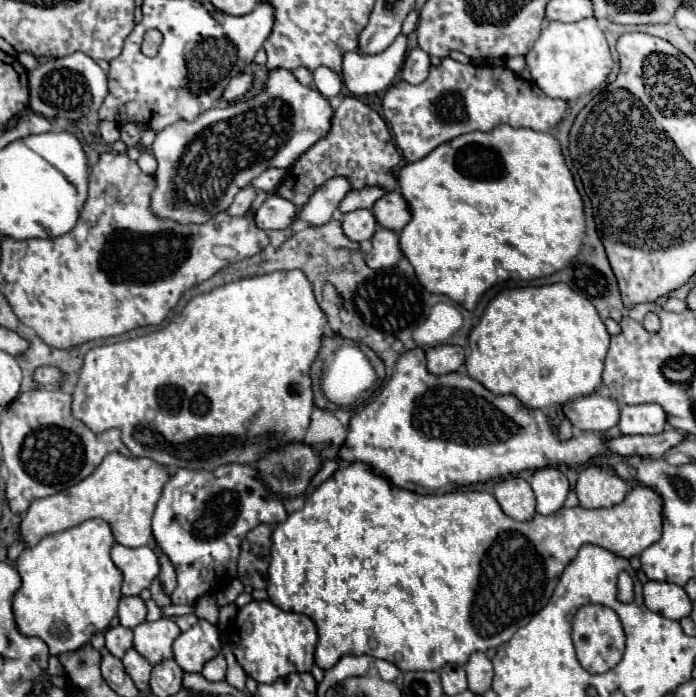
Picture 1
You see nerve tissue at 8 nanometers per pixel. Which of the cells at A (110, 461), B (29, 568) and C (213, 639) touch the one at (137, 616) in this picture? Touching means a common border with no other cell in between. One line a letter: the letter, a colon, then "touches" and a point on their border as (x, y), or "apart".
A: apart
B: touches (117, 606)
C: apart

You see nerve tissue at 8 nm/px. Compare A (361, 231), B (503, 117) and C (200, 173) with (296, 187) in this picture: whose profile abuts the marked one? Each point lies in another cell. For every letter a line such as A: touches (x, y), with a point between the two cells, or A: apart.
A: apart
B: touches (391, 134)
C: touches (317, 141)

